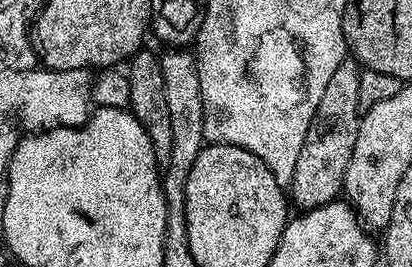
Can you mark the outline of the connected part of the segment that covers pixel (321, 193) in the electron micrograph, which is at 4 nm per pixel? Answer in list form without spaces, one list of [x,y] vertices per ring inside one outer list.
[[[346,58],[338,70],[330,74],[330,82],[326,82],[322,102],[318,102],[310,130],[306,130],[302,154],[298,154],[298,166],[294,166],[290,200],[295,207],[297,204],[297,209],[307,210],[329,204],[344,191],[346,166],[350,166],[350,154],[354,154],[354,142],[358,142],[358,126],[362,115],[362,105],[358,98],[361,71],[361,65],[355,59]]]

